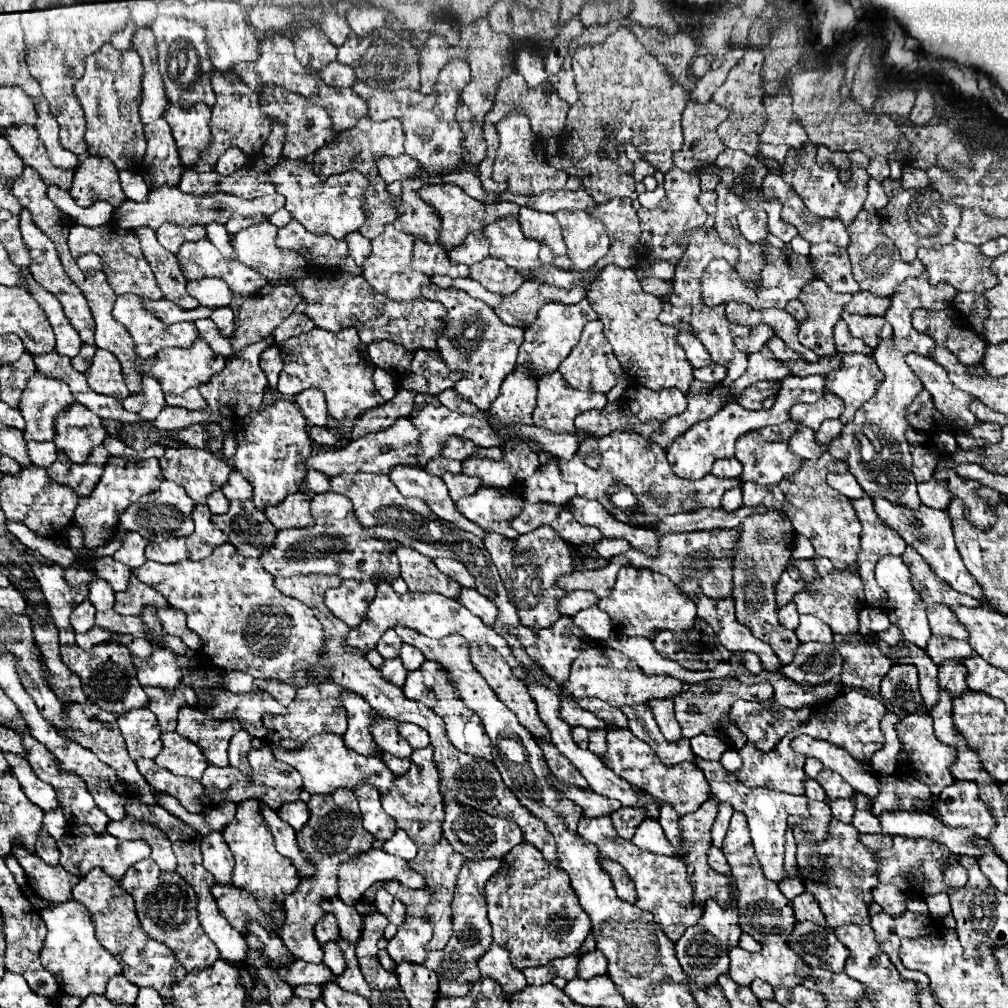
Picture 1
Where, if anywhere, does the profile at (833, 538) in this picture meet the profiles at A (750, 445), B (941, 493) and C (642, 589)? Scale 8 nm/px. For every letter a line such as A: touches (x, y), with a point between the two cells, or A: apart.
A: touches (791, 473)
B: apart
C: apart

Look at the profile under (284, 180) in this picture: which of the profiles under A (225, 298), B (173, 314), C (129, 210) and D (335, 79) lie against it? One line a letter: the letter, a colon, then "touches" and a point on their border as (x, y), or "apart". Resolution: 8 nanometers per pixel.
A: apart
B: apart
C: touches (283, 197)
D: apart

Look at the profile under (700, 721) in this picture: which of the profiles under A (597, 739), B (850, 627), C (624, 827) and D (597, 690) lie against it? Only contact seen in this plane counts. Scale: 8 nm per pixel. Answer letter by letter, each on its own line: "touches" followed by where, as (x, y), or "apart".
A: apart
B: apart
C: apart
D: touches (680, 693)

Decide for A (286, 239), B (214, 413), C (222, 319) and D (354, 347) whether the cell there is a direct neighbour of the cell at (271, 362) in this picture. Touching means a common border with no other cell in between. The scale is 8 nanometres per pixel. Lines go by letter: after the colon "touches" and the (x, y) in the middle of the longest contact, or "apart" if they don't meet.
A: apart
B: touches (260, 365)
C: apart
D: touches (281, 368)

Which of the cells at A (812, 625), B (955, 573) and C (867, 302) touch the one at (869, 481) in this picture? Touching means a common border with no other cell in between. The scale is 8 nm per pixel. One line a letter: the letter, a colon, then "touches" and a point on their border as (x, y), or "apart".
A: apart
B: touches (897, 504)
C: touches (888, 307)

